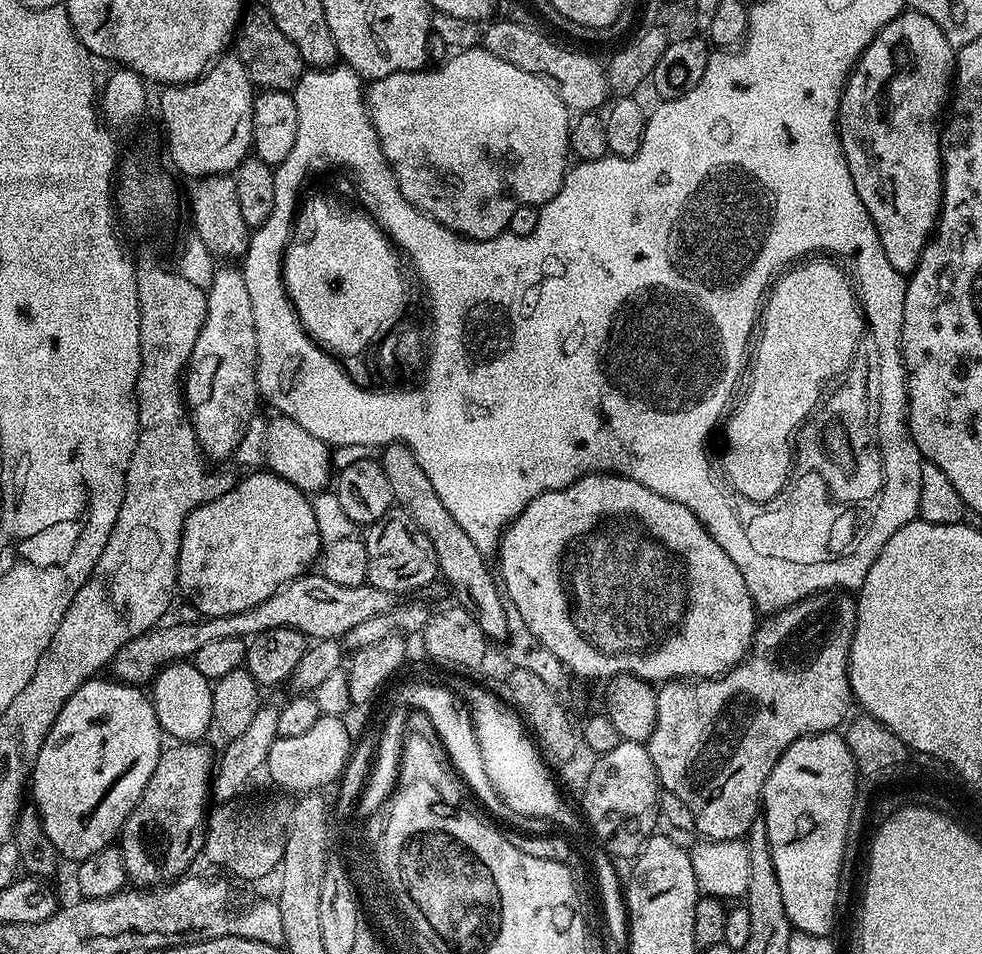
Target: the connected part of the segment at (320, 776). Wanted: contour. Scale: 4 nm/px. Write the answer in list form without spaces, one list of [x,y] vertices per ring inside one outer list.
[[[321,715],[311,730],[298,734],[295,738],[277,736],[266,765],[266,773],[277,784],[277,789],[285,793],[312,794],[324,790],[327,784],[335,785],[344,773],[354,743],[353,733],[348,733],[345,721],[338,716]]]

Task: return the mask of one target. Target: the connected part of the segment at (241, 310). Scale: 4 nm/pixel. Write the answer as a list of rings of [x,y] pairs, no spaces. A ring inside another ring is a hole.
[[[217,267],[214,280],[206,291],[206,322],[202,322],[202,334],[198,334],[198,342],[194,342],[192,357],[188,360],[188,367],[182,377],[182,391],[200,450],[209,461],[216,462],[215,460],[224,460],[227,456],[229,459],[235,453],[248,421],[257,415],[256,331],[250,294],[246,290],[244,273],[239,267]]]

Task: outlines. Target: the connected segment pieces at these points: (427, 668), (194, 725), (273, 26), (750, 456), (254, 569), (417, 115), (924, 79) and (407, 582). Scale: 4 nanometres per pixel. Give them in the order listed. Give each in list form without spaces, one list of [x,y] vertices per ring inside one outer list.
[[[428,660],[416,662],[412,666],[410,664],[405,674],[411,680],[409,681],[411,685],[438,685],[440,688],[446,688],[462,697],[463,703],[468,707],[472,717],[486,776],[490,778],[491,785],[494,786],[500,797],[514,796],[514,798],[518,798],[520,767],[531,767],[533,765],[537,747],[534,745],[533,739],[527,734],[526,726],[520,720],[515,709],[505,701],[498,701],[492,693],[482,687],[466,682],[459,677],[461,676],[459,673],[437,666]]]
[[[192,662],[168,664],[152,677],[150,699],[165,737],[173,736],[171,739],[176,742],[200,742],[205,739],[208,728],[210,732],[213,727],[212,685],[213,681],[203,676]]]
[[[266,6],[243,9],[240,27],[234,37],[234,54],[242,66],[246,66],[246,74],[252,79],[253,85],[260,90],[292,92],[306,70],[302,54],[298,54],[294,42],[290,42],[290,38],[278,30],[278,22],[274,22]]]
[[[803,264],[796,266],[801,268],[788,270],[793,272],[785,271],[771,285],[763,301],[762,315],[758,320],[758,339],[750,356],[752,377],[748,380],[744,401],[737,406],[732,417],[727,417],[728,425],[727,420],[723,425],[724,440],[728,443],[728,449],[724,452],[723,475],[731,491],[737,496],[750,498],[755,504],[773,500],[787,484],[794,463],[794,437],[802,428],[800,423],[815,410],[816,403],[818,408],[825,395],[824,383],[832,379],[835,381],[847,372],[856,356],[860,339],[864,337],[866,321],[849,277],[844,277],[832,264]]]
[[[256,470],[245,480],[237,479],[232,489],[205,504],[199,504],[184,520],[178,550],[176,586],[205,617],[229,616],[266,602],[278,589],[298,579],[317,563],[322,551],[313,501],[305,492],[267,470]]]
[[[482,46],[467,48],[465,52],[456,52],[449,56],[452,57],[441,68],[428,66],[419,72],[399,72],[371,81],[366,88],[368,117],[372,120],[374,130],[378,134],[378,142],[398,182],[398,190],[402,190],[402,198],[406,198],[406,202],[410,202],[418,211],[425,212],[427,216],[434,218],[459,236],[467,236],[470,240],[489,240],[501,235],[507,229],[510,214],[514,214],[514,210],[527,204],[542,206],[547,200],[554,198],[554,194],[558,194],[564,181],[564,173],[570,167],[568,147],[570,109],[564,105],[555,87],[543,76],[526,74],[526,70],[518,70],[518,66],[502,62],[502,58],[494,58],[494,54],[490,54]]]
[[[905,10],[890,21],[856,59],[840,95],[840,145],[850,166],[850,178],[854,178],[854,190],[858,190],[866,214],[870,214],[874,230],[878,230],[878,242],[882,242],[890,266],[905,274],[911,274],[918,266],[922,250],[940,218],[940,191],[944,188],[940,171],[940,133],[942,113],[949,103],[953,84],[954,50],[950,42],[946,42],[946,34],[942,34],[930,18]]]
[[[393,507],[378,522],[367,525],[368,536],[363,537],[368,559],[368,583],[378,590],[395,592],[414,592],[418,588],[425,589],[437,579],[436,555],[434,546],[430,546],[430,538],[418,530],[414,518],[401,508]]]

